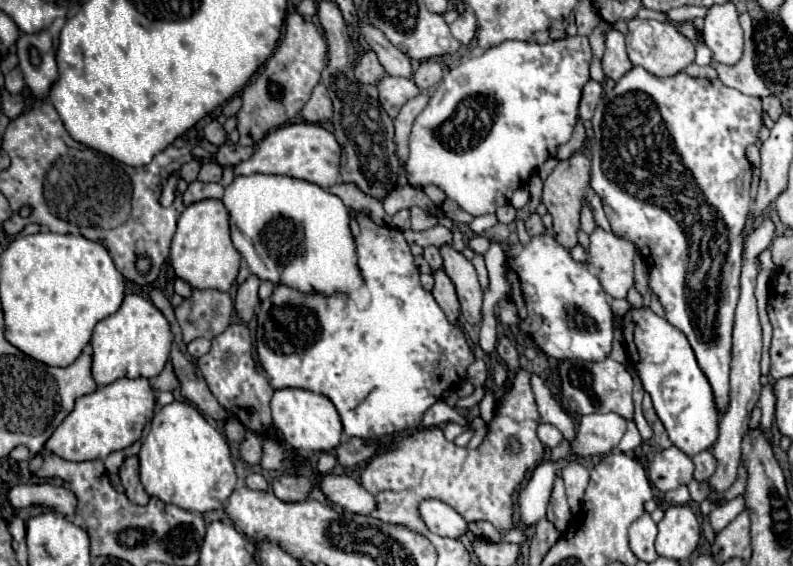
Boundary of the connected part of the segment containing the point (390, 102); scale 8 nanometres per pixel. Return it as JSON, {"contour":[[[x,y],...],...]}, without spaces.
{"contour":[[[386,76],[378,82],[378,92],[382,108],[388,112],[390,118],[394,118],[410,98],[416,98],[420,94],[420,88],[410,78]]]}

